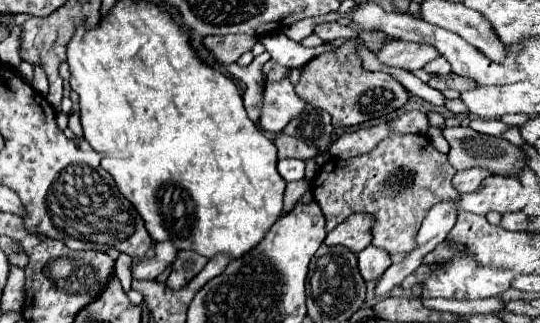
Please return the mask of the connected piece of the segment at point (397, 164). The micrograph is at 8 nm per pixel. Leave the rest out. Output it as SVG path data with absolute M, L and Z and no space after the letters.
M390 132L366 156L350 160L330 158L312 182L314 200L326 216L326 230L344 222L350 214L374 216L372 244L386 252L408 252L414 248L414 236L428 210L442 200L452 200L458 190L452 186L456 170L448 164L446 154L440 154L422 134Z

